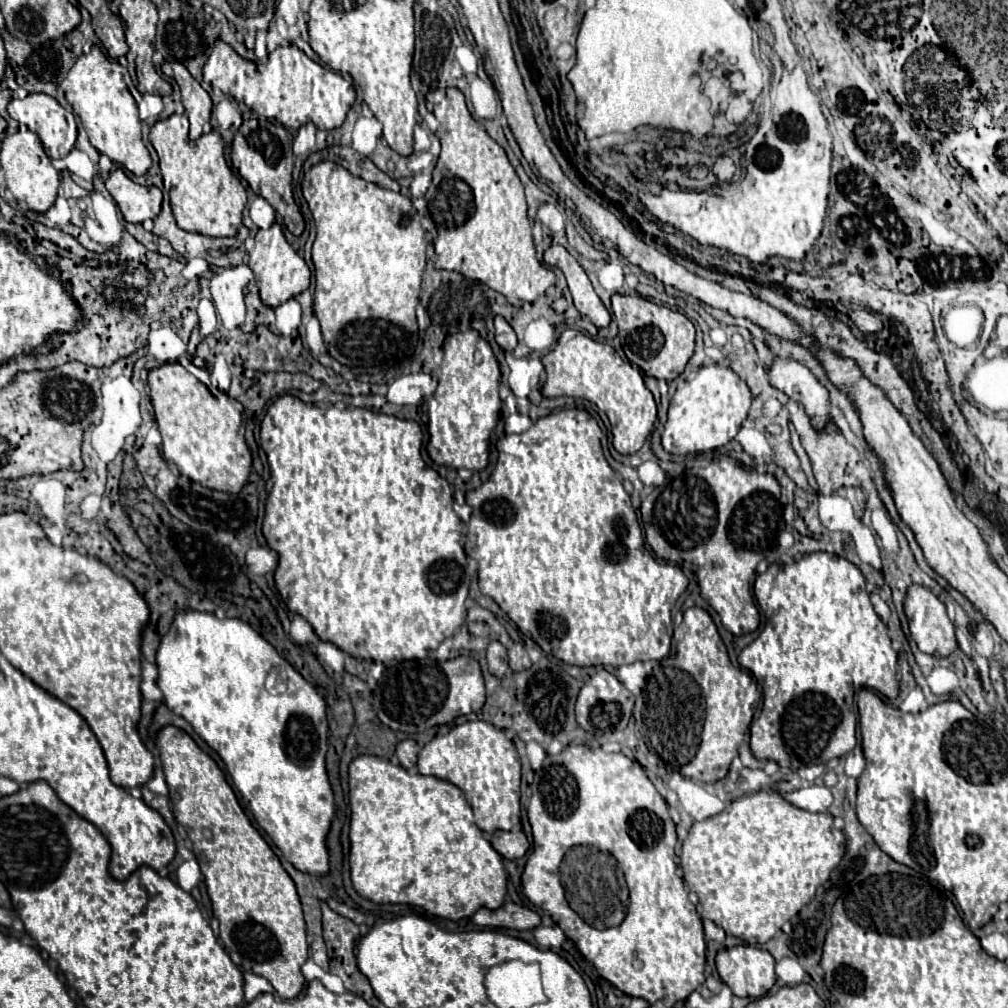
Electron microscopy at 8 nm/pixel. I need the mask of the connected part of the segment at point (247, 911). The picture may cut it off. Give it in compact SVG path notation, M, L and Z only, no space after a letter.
M165 725L157 733L155 743L159 747L159 757L163 763L163 773L169 787L175 819L179 825L185 827L193 843L193 855L205 877L213 915L219 919L219 937L223 941L225 951L237 953L243 971L251 971L255 975L265 977L281 999L297 997L303 989L301 965L307 961L307 941L302 906L293 879L281 867L277 855L271 851L259 831L249 823L247 815L237 803L233 789L225 781L223 771L207 753L197 747L197 743L183 729L175 725Z

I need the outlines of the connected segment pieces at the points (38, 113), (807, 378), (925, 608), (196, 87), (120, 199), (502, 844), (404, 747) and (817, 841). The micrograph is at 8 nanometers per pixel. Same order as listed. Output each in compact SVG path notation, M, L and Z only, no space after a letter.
M29 93L25 99L15 97L7 105L7 111L9 111L11 119L25 123L29 127L29 131L39 135L39 139L45 147L45 153L51 159L63 159L74 148L78 131L73 112L63 109L53 97L49 97L45 93Z
M775 355L769 365L769 383L785 391L791 399L803 403L817 429L825 427L825 423L831 419L827 389L799 361Z
M911 585L905 599L909 631L923 653L947 657L957 649L955 627L947 617L945 605L925 587Z
M163 63L161 71L177 81L183 97L183 107L191 123L189 137L199 139L204 133L204 124L211 119L213 103L209 93L191 77L191 73L181 63Z
M115 169L109 179L105 181L105 187L107 191L111 193L111 197L117 201L123 217L127 223L143 223L145 219L155 219L161 211L161 205L163 200L163 193L159 191L157 187L143 187L143 185L137 185L133 183L123 169Z
M495 831L491 845L505 859L519 859L529 849L529 841L523 831Z
M405 739L397 745L397 759L407 771L415 771L417 753L419 753L419 745L413 739Z
M759 791L729 803L729 807L715 817L693 823L683 843L681 867L689 891L699 897L699 905L707 919L749 945L763 945L813 899L817 887L829 879L829 873L839 865L843 853L845 833L841 829L835 833L833 815L809 813L793 807L777 793Z

